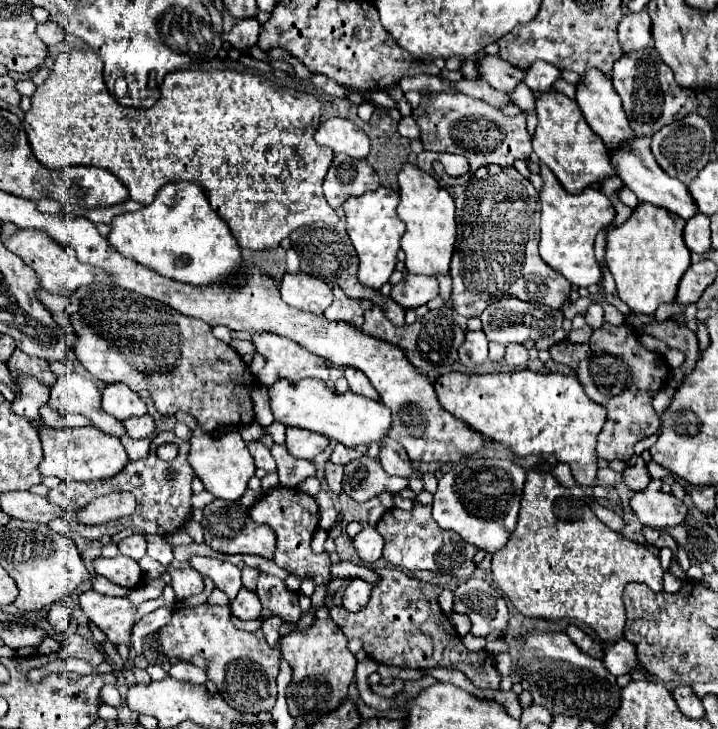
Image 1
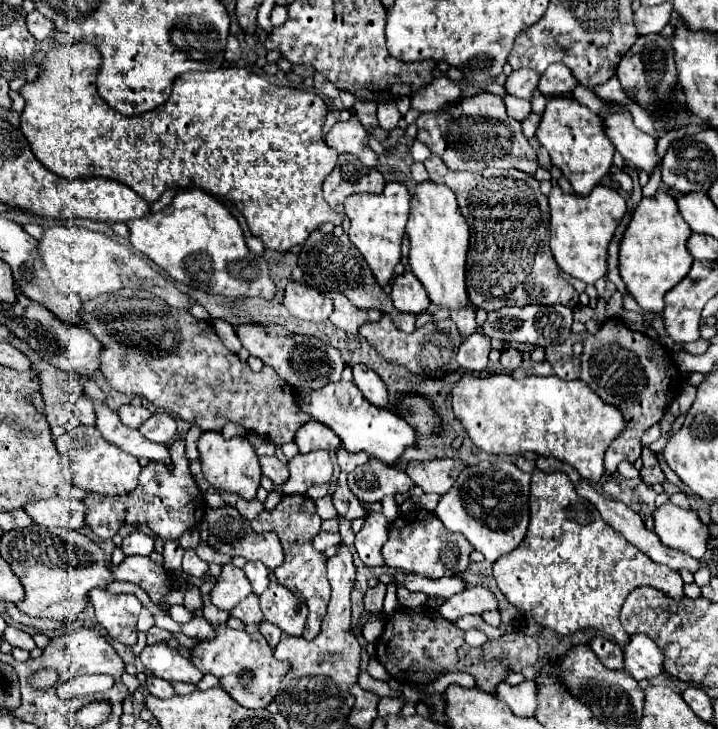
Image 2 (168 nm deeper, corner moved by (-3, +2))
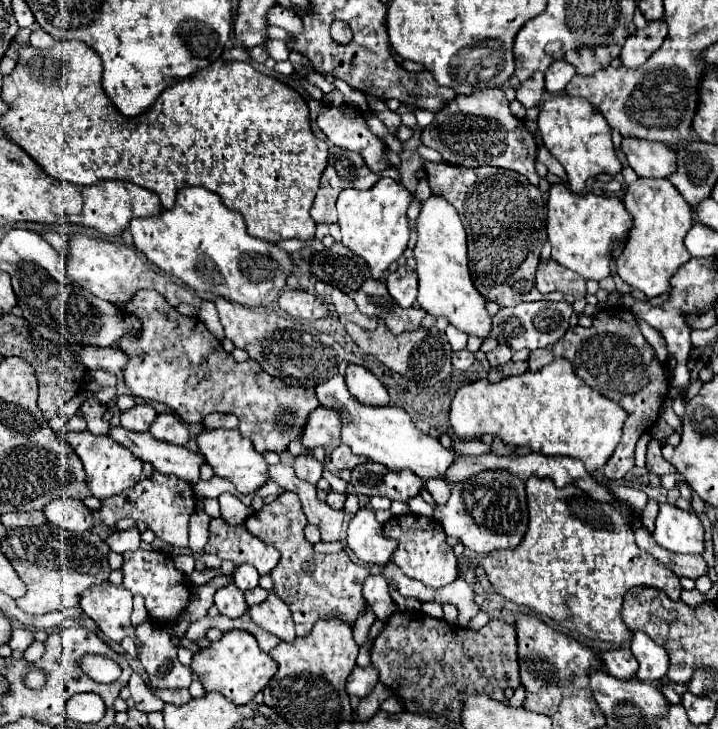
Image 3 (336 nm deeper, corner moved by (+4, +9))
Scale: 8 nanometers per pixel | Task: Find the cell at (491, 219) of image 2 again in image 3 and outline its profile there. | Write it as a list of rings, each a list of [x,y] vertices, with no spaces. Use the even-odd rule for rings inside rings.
[[[446,163],[424,165],[434,195],[442,195],[460,215],[468,233],[468,261],[476,289],[486,301],[512,307],[526,301],[558,301],[562,293],[536,291],[536,267],[546,241],[546,211],[542,193],[530,181],[508,169],[464,169]]]

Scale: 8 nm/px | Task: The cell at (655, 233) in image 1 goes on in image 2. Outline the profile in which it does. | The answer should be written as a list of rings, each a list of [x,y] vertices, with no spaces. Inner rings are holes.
[[[659,188],[651,198],[643,198],[635,208],[633,220],[619,242],[619,272],[629,294],[645,312],[663,312],[663,296],[687,276],[693,264],[693,256],[685,248],[689,236],[691,228],[679,216],[675,200],[665,188]]]

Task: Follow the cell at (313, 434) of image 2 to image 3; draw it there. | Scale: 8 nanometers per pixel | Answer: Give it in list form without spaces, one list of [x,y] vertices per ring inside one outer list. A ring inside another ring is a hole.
[[[318,407],[310,413],[308,425],[302,433],[302,445],[308,449],[320,447],[320,445],[336,445],[340,443],[340,429],[342,429],[342,419],[340,411],[328,409],[328,407]]]

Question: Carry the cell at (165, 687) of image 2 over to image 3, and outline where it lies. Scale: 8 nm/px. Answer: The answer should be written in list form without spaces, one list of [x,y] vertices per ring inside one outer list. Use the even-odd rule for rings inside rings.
[[[164,689],[160,693],[154,691],[154,695],[158,695],[164,703],[170,703],[170,705],[176,705],[176,707],[180,707],[180,705],[184,705],[192,699],[188,689]]]

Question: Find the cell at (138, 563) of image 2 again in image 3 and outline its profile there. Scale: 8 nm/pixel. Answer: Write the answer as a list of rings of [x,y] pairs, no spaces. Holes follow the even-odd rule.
[[[144,549],[128,551],[128,553],[124,553],[122,575],[124,575],[122,587],[132,591],[134,595],[144,597],[150,619],[160,627],[166,627],[166,625],[174,623],[190,601],[190,595],[192,595],[190,593],[190,583],[188,583],[186,575],[180,569],[174,567],[174,561],[172,561],[170,553],[144,551]]]

